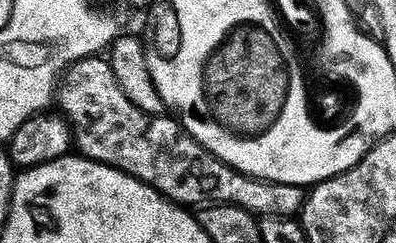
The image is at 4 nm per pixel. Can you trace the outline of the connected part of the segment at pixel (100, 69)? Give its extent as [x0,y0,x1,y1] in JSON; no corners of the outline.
[57,56,307,219]

